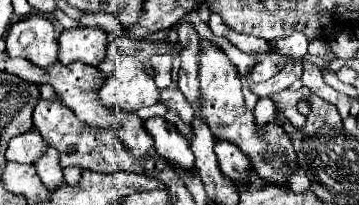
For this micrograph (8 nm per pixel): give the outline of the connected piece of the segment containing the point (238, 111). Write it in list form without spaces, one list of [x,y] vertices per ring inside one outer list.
[[[200,39],[199,80],[201,80],[201,116],[209,122],[211,132],[217,138],[229,138],[235,146],[239,146],[251,160],[253,168],[261,178],[271,180],[277,186],[287,186],[287,178],[291,168],[289,164],[297,162],[297,154],[293,150],[291,138],[287,136],[281,124],[269,128],[265,136],[255,134],[255,116],[245,108],[243,92],[241,92],[241,76],[231,60],[223,54],[223,50],[205,39]]]

